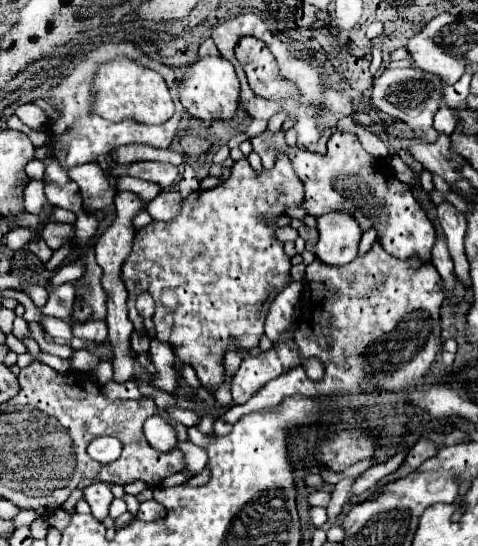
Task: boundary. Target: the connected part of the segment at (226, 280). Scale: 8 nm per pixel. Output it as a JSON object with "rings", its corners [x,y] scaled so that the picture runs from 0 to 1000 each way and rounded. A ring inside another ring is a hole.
{"rings":[[[584,278],[575,289],[575,304],[542,319],[521,304],[517,289],[492,297],[483,322],[467,337],[446,348],[400,352],[383,366],[370,399],[354,407],[316,407],[312,414],[295,418],[282,429],[278,458],[262,476],[253,498],[270,535],[266,560],[282,604],[299,604],[299,582],[282,564],[282,549],[295,535],[312,535],[328,557],[320,575],[320,586],[333,586],[324,601],[328,619],[354,623],[366,634],[374,659],[395,667],[412,681],[412,692],[425,700],[425,707],[454,714],[467,703],[471,678],[462,663],[483,623],[496,623],[496,634],[508,641],[525,641],[529,634],[538,634],[542,619],[550,615],[550,590],[571,546],[605,520],[605,469],[592,462],[592,447],[571,440],[575,418],[550,414],[542,403],[550,396],[579,399],[600,377],[626,377],[630,370],[634,337],[617,322],[600,282]],[[341,531],[362,531],[374,542],[374,564],[366,571],[354,571],[337,560],[333,546]]]}

